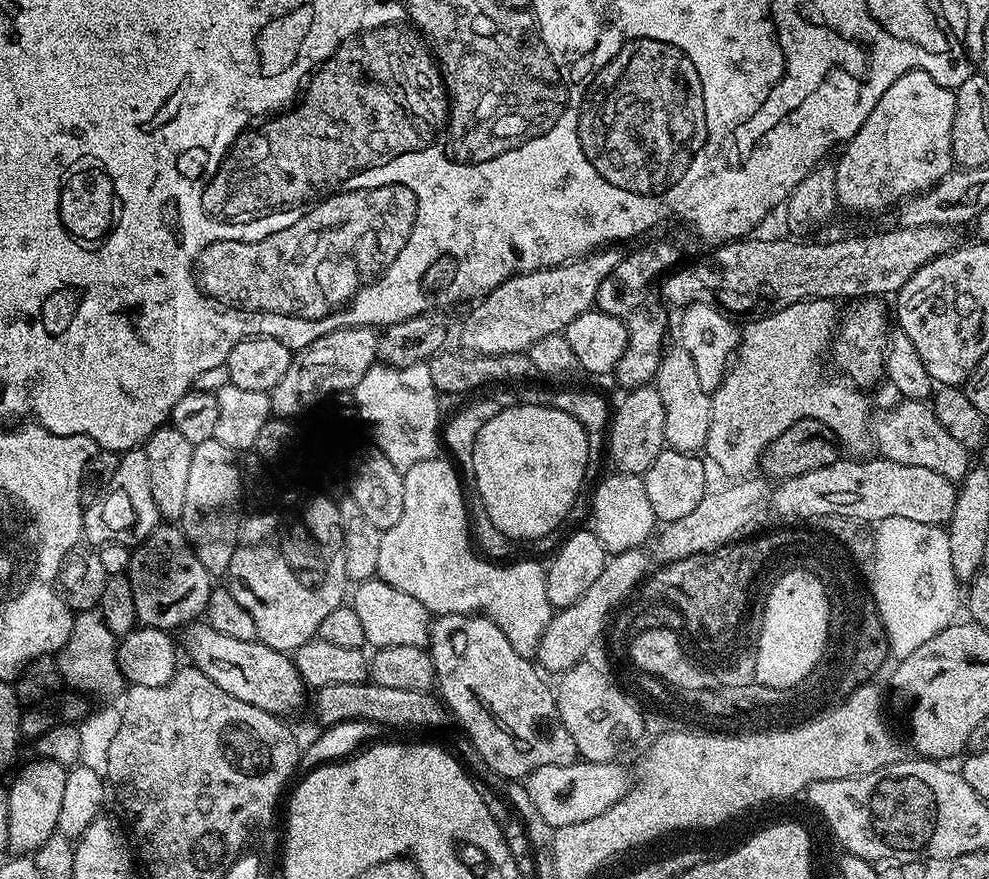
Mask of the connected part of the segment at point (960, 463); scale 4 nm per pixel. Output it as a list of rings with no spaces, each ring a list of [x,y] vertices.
[[[901,399],[897,408],[892,408],[880,421],[874,424],[874,444],[880,447],[879,455],[890,462],[902,462],[902,466],[926,466],[942,474],[942,478],[953,482],[964,479],[970,467],[969,449],[946,434],[942,422],[938,422],[931,403],[923,400]]]

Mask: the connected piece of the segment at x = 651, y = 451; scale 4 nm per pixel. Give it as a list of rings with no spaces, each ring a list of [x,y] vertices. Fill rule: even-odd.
[[[654,386],[634,388],[623,393],[624,401],[615,405],[610,416],[610,427],[606,441],[606,452],[616,463],[615,467],[631,476],[643,477],[645,470],[658,458],[666,445],[664,431],[666,430],[666,410],[662,406],[662,394]]]

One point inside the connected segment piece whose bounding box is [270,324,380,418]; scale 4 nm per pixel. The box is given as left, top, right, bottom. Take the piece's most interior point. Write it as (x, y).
(335, 363)

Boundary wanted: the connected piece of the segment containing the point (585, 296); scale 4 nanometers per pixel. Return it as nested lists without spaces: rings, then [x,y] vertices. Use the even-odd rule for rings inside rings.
[[[605,246],[558,268],[512,276],[471,305],[472,313],[460,328],[460,340],[465,344],[461,345],[469,353],[482,356],[514,354],[527,352],[531,344],[538,342],[538,338],[546,338],[546,334],[563,333],[578,314],[593,311],[602,282],[606,282],[614,266],[624,260],[626,252],[622,249],[620,246]]]

